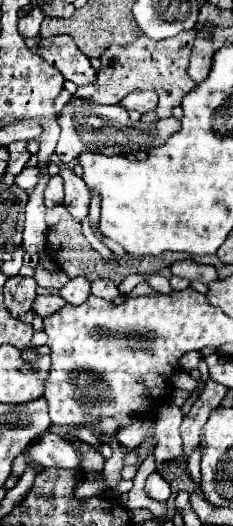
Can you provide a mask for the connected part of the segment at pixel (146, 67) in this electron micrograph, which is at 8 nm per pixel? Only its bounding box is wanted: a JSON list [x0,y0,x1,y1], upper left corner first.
[74,29,196,119]

